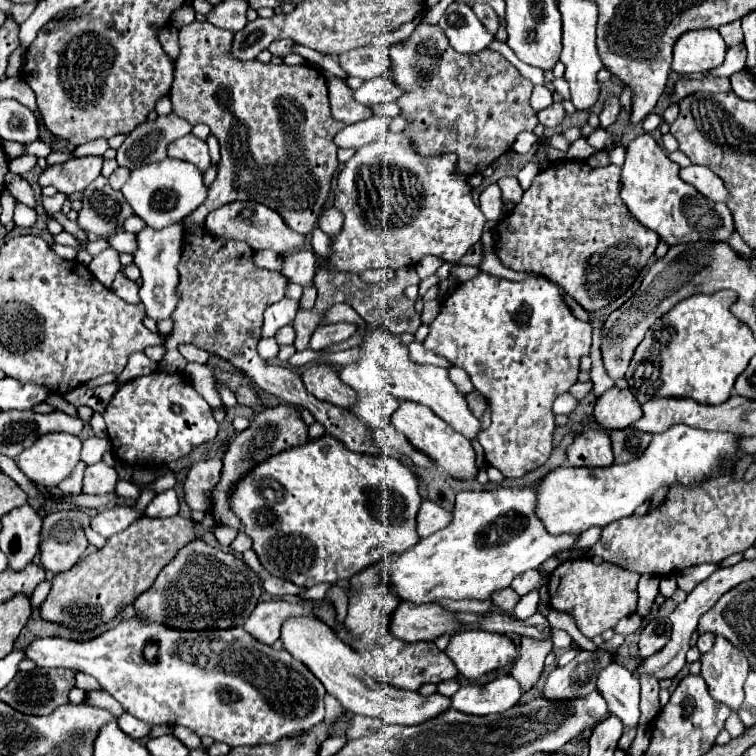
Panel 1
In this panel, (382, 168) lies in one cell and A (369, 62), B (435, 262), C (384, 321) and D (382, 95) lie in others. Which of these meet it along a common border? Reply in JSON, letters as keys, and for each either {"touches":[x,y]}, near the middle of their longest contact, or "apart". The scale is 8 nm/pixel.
{"A":"apart","B":{"touches":[430,254]},"C":{"touches":[339,271]},"D":"apart"}

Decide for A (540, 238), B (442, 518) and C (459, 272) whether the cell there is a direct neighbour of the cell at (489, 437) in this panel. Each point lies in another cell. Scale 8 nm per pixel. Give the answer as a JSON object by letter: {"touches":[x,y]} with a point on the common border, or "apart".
{"A":{"touches":[553,282]},"B":"apart","C":{"touches":[470,279]}}

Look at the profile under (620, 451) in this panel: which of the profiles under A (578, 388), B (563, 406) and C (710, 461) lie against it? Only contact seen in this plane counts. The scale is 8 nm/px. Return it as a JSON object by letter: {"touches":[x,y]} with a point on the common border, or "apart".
{"A":"apart","B":"apart","C":{"touches":[639,456]}}

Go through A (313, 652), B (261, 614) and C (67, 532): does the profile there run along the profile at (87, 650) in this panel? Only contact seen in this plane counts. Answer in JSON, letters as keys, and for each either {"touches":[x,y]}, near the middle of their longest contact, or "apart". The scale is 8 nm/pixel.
{"A":{"touches":[308,668]},"B":{"touches":[255,638]},"C":"apart"}

